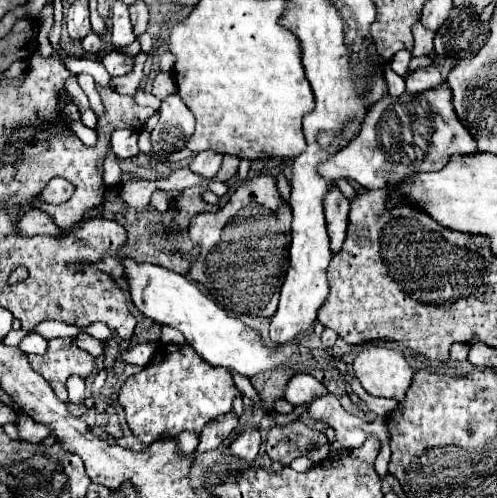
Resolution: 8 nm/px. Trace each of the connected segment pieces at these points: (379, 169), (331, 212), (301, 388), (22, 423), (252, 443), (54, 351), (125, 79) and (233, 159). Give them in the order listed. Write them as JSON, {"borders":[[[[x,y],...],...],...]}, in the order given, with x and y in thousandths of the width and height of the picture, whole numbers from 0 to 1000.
{"borders":[[[[887,173],[843,189],[807,189],[799,197],[775,193],[751,209],[726,265],[678,309],[666,309],[662,321],[642,333],[642,349],[662,361],[702,357],[738,382],[755,382],[779,378],[787,365],[815,365],[839,345],[887,341],[907,313],[948,313],[960,305],[952,269],[915,229],[907,181]]],[[[670,373],[658,386],[654,398],[654,438],[658,438],[658,462],[666,478],[666,502],[670,510],[682,510],[694,474],[698,474],[698,438],[702,438],[702,402],[682,386],[678,373]]],[[[594,751],[581,771],[573,775],[573,803],[590,815],[626,811],[634,799],[658,791],[658,779],[650,767],[642,767],[626,751]]],[[[58,835],[38,839],[34,843],[34,859],[38,859],[42,884],[46,888],[62,888],[62,892],[74,892],[74,888],[82,888],[87,880],[95,880],[103,871],[103,859],[95,851],[78,851],[78,847],[62,843]]],[[[497,859],[473,888],[465,888],[461,908],[465,908],[465,916],[473,916],[473,920],[509,928],[509,924],[517,920],[517,912],[521,912],[521,896],[525,896],[521,863]]],[[[111,679],[99,683],[91,711],[62,711],[58,731],[62,739],[82,751],[115,791],[123,807],[135,803],[131,767],[143,751],[159,751],[163,759],[183,755],[191,735],[191,715],[163,703],[151,691],[151,679]]],[[[280,104],[272,112],[272,133],[260,149],[239,153],[239,157],[223,157],[223,177],[239,189],[256,189],[256,193],[272,193],[280,173],[284,173],[284,157],[288,157],[288,129],[296,120],[296,108]]],[[[451,311],[449,325],[441,345],[429,357],[443,365],[457,365],[465,359],[479,343],[483,319],[469,311]]]]}

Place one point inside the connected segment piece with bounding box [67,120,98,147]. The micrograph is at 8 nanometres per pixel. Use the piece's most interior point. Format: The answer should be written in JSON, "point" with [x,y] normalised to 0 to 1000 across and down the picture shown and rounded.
{"point":[177,273]}

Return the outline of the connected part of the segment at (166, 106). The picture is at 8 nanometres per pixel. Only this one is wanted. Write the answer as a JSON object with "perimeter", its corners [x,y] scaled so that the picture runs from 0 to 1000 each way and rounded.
{"perimeter":[[[344,189],[328,201],[320,217],[320,249],[304,261],[304,293],[308,281],[328,281],[328,297],[308,297],[300,305],[300,325],[292,337],[312,337],[316,329],[332,329],[336,313],[348,301],[360,301],[388,269],[392,261],[392,233],[384,221],[368,209],[368,201],[356,189]]]}

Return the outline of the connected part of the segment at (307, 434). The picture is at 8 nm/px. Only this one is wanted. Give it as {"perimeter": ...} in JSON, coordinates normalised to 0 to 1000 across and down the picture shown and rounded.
{"perimeter":[[[594,843],[569,859],[553,859],[553,871],[537,876],[533,900],[545,924],[573,936],[598,916],[618,916],[634,932],[658,920],[658,876],[642,863],[618,859],[610,847]]]}

